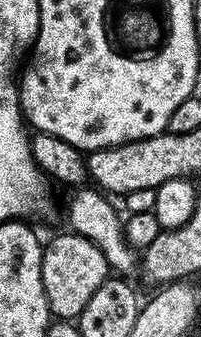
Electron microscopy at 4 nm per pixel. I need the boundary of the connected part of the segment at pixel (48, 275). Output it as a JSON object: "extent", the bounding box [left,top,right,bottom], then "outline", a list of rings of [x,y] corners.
{"extent":[42,232,110,320],"outline":[[[65,232],[57,238],[47,239],[42,256],[42,288],[46,292],[48,309],[56,320],[79,319],[82,308],[90,301],[90,296],[102,288],[102,284],[110,276],[110,267],[106,256],[93,242],[86,240],[81,234]]]}

